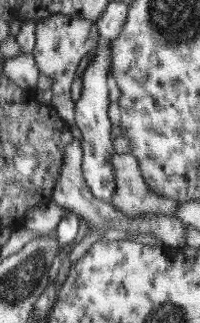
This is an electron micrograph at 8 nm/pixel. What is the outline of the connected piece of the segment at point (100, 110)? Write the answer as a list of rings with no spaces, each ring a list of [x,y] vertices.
[[[101,39],[96,48],[95,55],[91,63],[83,71],[83,92],[81,98],[74,102],[75,121],[82,140],[82,173],[85,182],[93,196],[111,202],[113,191],[115,191],[115,174],[111,166],[111,155],[113,150],[113,138],[111,137],[112,123],[109,119],[107,110],[109,107],[109,92],[107,78],[109,78],[109,66],[111,66],[112,52],[107,41]]]

